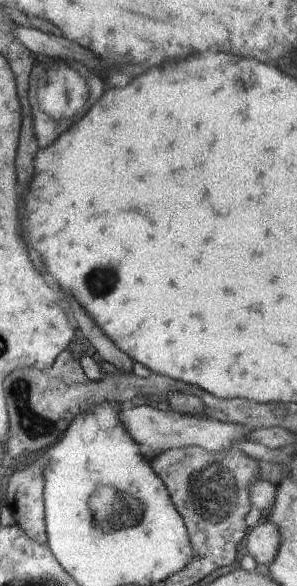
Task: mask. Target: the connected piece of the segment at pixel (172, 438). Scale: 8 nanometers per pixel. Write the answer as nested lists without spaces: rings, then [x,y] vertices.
[[[149,405],[123,406],[120,410],[120,421],[132,439],[143,450],[163,452],[169,449],[200,446],[209,452],[230,448],[233,443],[247,441],[245,430],[239,423],[224,423],[193,415],[184,415],[173,410],[162,411]]]

